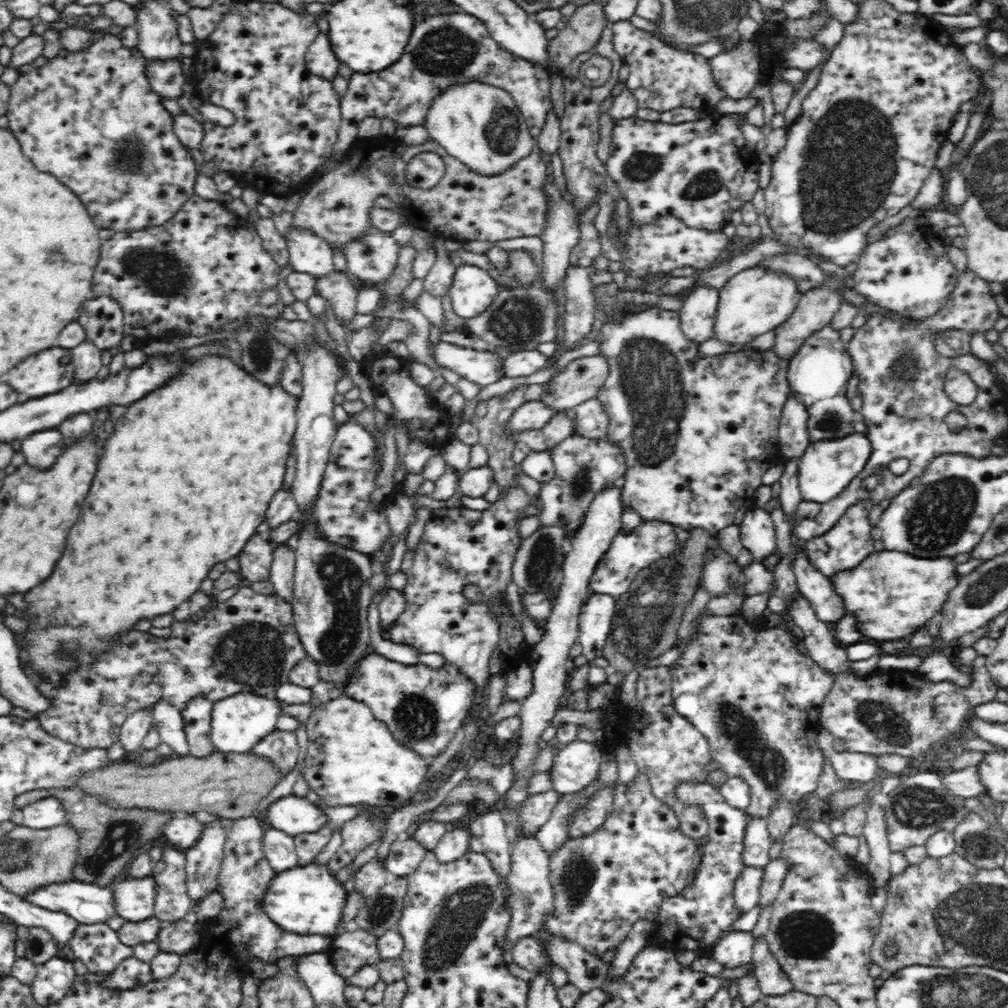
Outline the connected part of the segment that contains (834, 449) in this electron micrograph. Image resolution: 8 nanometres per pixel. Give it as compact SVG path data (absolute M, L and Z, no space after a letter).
M856 431L846 436L824 436L810 441L799 456L798 480L802 500L818 502L821 505L836 498L848 486L854 476L864 468L870 456L870 441L865 434Z

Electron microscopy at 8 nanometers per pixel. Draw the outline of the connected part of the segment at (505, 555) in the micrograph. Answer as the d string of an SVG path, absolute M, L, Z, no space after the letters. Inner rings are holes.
M514 470L514 474L512 474L512 478L510 478L510 482L508 482L508 484L499 484L500 489L498 492L498 498L496 502L492 502L486 510L468 510L467 507L443 507L431 512L429 521L425 526L425 535L422 536L420 546L418 546L414 552L414 558L412 558L412 568L408 573L406 573L407 584L402 592L405 605L404 611L398 618L396 624L389 629L390 640L392 642L395 642L396 644L412 645L421 653L438 652L442 654L445 660L449 660L452 664L457 664L470 677L470 679L474 679L474 681L476 681L476 685L478 685L478 688L484 686L486 681L490 678L490 655L492 654L494 648L499 644L502 628L504 628L504 626L508 626L508 622L510 622L512 618L515 618L513 615L514 610L511 611L511 607L506 601L506 588L511 581L511 567L514 562L516 552L520 549L522 543L522 536L520 536L520 522L524 520L524 510L532 504L530 494L522 488L522 484L520 484L520 480L518 480L516 476L517 475ZM470 583L477 585L483 590L483 602L469 603L463 596L463 587Z

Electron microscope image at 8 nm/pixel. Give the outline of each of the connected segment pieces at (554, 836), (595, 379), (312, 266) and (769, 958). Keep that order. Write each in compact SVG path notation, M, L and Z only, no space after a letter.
M582 793L570 798L562 797L555 806L552 816L538 830L535 839L548 856L553 857L553 854L567 843L569 838L564 823L564 814L568 814L570 806L578 804L580 800L582 800Z
M598 354L571 360L562 373L549 380L547 394L541 399L559 412L565 412L597 396L609 375L607 356Z
M292 226L287 234L289 259L296 273L306 273L314 280L327 279L336 271L334 249L326 240Z
M756 936L753 940L749 962L754 965L753 972L763 995L782 994L793 988L790 979L782 972L778 960L772 954L765 936Z

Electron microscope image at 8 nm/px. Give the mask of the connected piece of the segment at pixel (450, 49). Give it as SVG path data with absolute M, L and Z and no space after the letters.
M464 12L424 18L414 26L410 46L394 65L379 72L350 74L348 88L339 99L341 107L340 134L327 157L332 160L349 152L356 142L357 124L366 116L391 118L401 127L420 124L430 109L431 99L440 89L455 81L484 80L506 88L514 97L518 109L526 119L526 127L536 139L544 124L547 109L551 108L550 73L545 64L522 58L500 46L487 31L484 23L474 15Z

